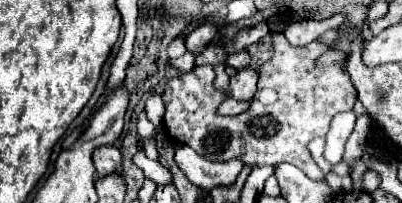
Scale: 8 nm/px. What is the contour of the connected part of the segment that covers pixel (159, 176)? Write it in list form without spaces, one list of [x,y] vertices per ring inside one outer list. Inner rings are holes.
[[[139,150],[139,152],[133,156],[133,162],[135,162],[135,164],[143,170],[143,174],[145,174],[147,178],[151,178],[153,182],[163,184],[163,186],[165,186],[165,184],[173,184],[171,176],[169,176],[169,170],[167,170],[165,166],[161,166],[159,162],[149,160],[143,150]]]

